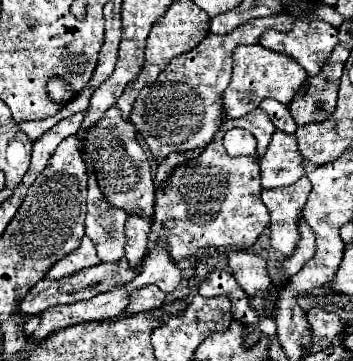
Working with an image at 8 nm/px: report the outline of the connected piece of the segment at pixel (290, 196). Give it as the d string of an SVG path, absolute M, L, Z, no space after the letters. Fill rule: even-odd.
M306 176L286 188L262 188L262 202L270 210L270 242L284 256L290 256L298 242L296 222L308 200L312 186Z

